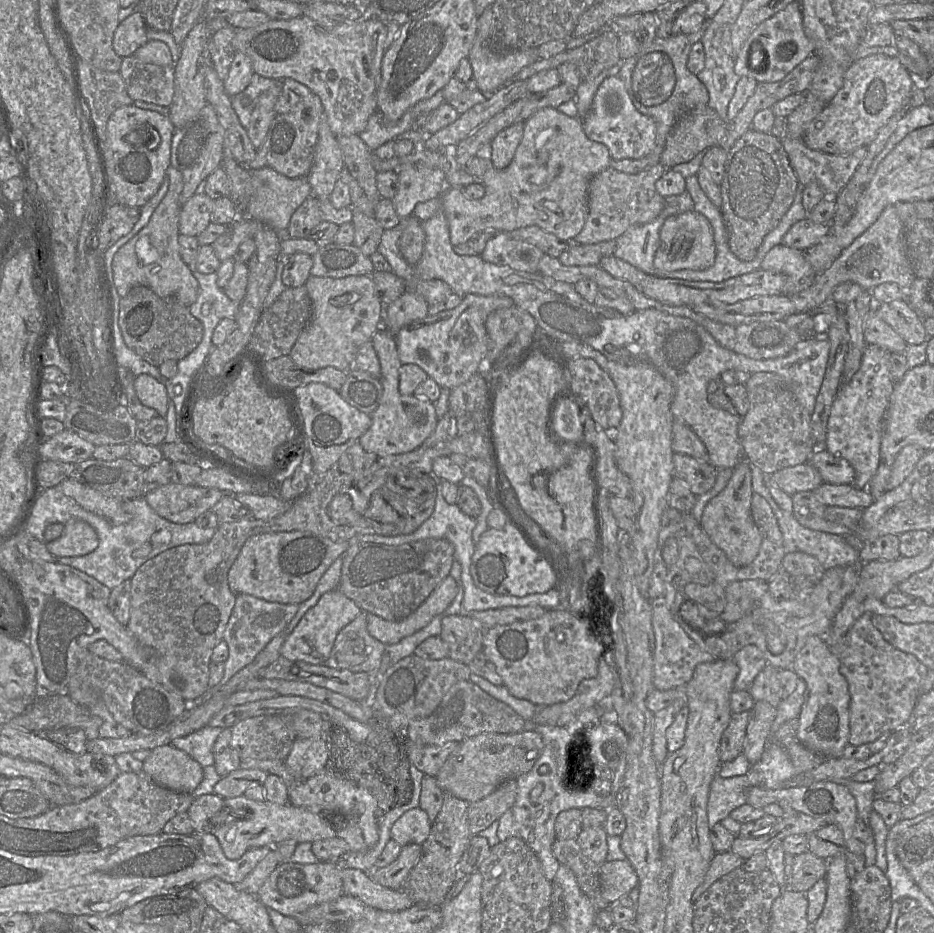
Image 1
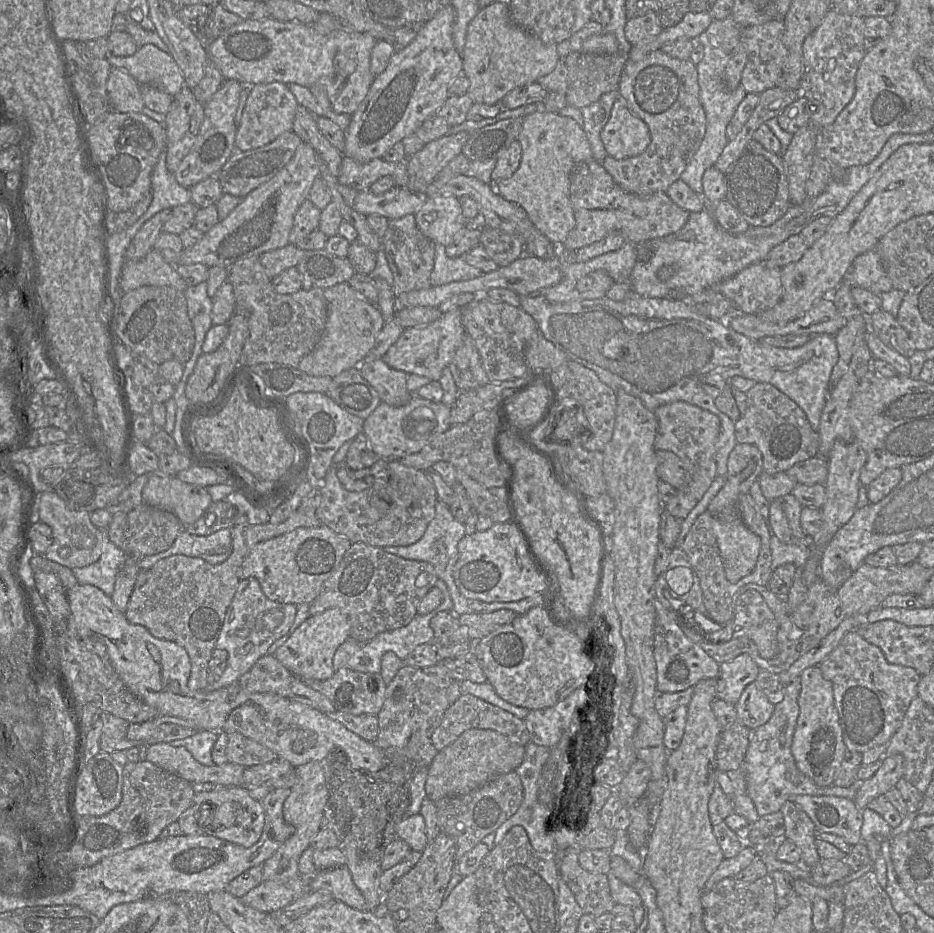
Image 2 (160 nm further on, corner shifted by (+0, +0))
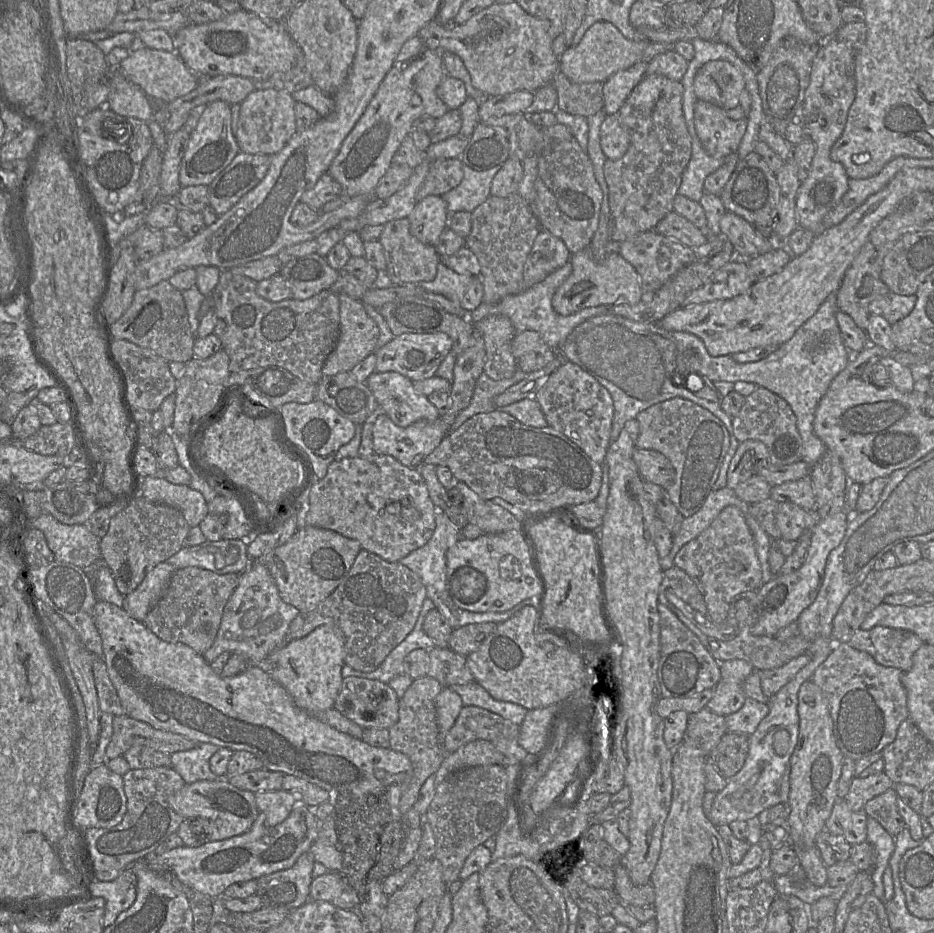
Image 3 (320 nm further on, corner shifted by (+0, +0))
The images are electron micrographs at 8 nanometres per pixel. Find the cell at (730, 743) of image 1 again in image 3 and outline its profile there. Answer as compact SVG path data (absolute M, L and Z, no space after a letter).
M727 731L708 755L708 760L728 780L741 770L748 750L749 735Z

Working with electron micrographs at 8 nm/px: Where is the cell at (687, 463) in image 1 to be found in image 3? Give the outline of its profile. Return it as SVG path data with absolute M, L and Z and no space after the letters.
M650 449L633 451L633 460L643 481L669 487L675 478L675 470L669 459L662 453Z

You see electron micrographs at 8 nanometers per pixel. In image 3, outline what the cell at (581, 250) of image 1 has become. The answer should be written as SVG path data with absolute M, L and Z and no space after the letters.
M658 74L645 75L619 109L618 117L629 134L630 145L622 158L606 159L603 168L608 187L610 239L615 243L654 230L659 221L673 211L673 201L678 194L682 174L690 161L692 151L691 136L683 114L683 91L681 81Z

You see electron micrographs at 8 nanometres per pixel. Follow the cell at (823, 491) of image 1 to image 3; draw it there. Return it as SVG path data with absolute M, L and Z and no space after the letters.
M810 476L772 486L770 498L779 503L792 502L807 511L816 508L816 496Z

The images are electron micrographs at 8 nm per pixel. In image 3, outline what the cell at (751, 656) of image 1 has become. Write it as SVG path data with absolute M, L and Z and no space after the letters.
M741 659L720 663L721 677L706 707L721 716L727 716L740 710L746 699L744 682L754 670L749 662Z

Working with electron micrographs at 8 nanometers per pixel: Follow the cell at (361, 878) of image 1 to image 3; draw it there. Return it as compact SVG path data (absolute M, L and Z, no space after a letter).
M335 871L314 878L310 885L311 900L326 901L345 910L358 910L361 898L344 877Z

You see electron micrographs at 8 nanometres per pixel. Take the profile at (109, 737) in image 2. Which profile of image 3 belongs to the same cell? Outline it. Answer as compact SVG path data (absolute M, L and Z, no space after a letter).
M127 715L114 716L113 734L106 748L106 760L123 754L133 746L146 746L167 754L194 748L199 742L183 735L159 730Z

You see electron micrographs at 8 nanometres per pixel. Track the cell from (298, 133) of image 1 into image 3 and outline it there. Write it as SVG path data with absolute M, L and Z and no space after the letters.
M239 151L208 185L209 205L221 216L266 175L271 156Z

